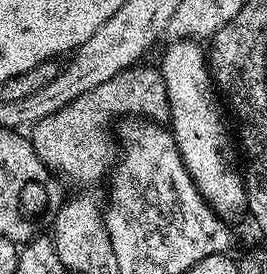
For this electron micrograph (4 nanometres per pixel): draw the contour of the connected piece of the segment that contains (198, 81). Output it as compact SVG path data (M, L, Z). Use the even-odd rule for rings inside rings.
M178 41L170 46L174 47L163 53L160 64L170 106L168 130L204 201L223 219L233 220L233 215L246 211L246 185L239 164L234 164L236 143L230 140L230 131L218 108L220 95L210 73L207 52L198 41Z

